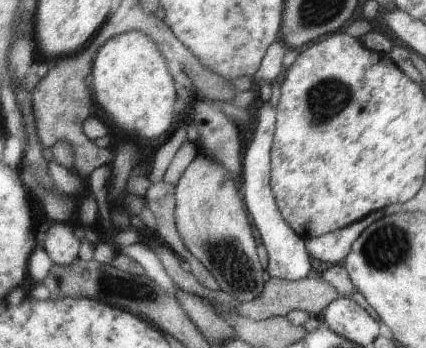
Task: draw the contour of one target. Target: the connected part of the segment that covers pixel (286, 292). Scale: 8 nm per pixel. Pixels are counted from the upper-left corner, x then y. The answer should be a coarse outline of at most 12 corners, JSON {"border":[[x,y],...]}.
{"border":[[308,276],[269,278],[261,295],[237,307],[264,320],[303,310],[321,315],[339,291]]}

